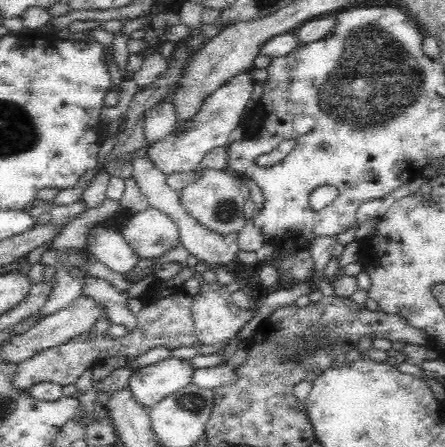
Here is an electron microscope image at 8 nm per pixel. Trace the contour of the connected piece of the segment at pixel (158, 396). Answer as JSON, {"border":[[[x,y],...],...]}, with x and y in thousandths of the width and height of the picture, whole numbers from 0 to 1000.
{"border":[[[380,796],[373,805],[301,828],[288,870],[306,897],[342,913],[380,881],[434,857],[438,826],[425,805]]]}

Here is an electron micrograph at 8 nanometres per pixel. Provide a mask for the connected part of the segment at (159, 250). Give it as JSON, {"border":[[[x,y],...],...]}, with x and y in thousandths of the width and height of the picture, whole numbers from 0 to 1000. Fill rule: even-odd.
{"border":[[[337,461],[301,477],[270,506],[270,517],[315,577],[355,577],[407,541],[400,508],[382,483]]]}

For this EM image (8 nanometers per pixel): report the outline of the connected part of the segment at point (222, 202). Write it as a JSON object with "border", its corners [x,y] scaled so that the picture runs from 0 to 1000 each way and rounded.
{"border":[[[458,378],[449,387],[449,398],[440,407],[407,425],[404,454],[449,501],[499,530],[537,519],[553,497],[546,468],[551,445],[537,418],[542,398],[512,378]]]}

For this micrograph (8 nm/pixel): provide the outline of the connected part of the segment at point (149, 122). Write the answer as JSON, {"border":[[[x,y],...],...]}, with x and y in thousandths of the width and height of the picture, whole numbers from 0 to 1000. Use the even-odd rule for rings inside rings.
{"border":[[[360,228],[324,253],[324,304],[330,322],[364,318],[398,277],[389,228]]]}

